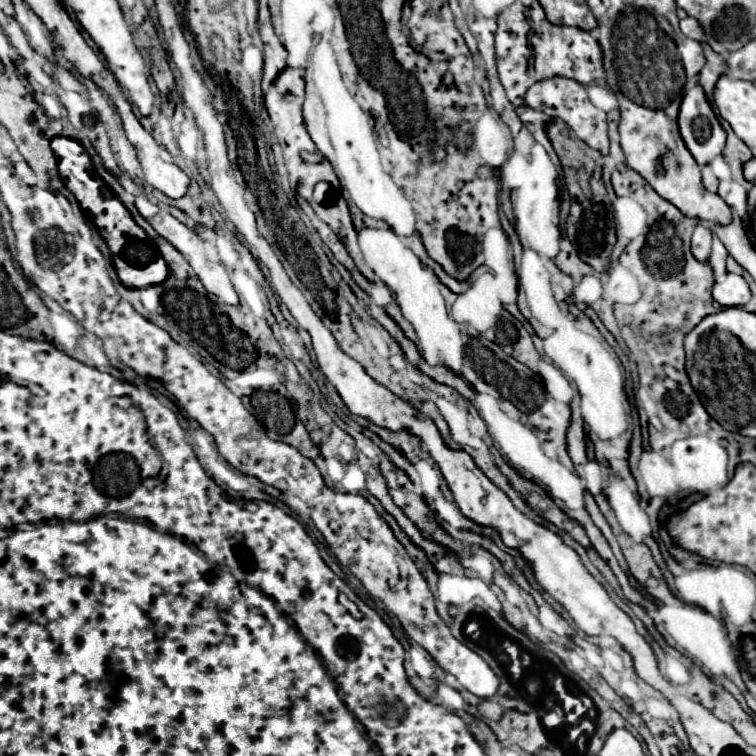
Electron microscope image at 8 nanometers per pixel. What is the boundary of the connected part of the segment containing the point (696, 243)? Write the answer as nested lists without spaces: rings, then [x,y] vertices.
[[[698,223],[692,235],[692,255],[698,261],[706,261],[710,255],[710,245],[712,245],[712,233],[702,223]]]

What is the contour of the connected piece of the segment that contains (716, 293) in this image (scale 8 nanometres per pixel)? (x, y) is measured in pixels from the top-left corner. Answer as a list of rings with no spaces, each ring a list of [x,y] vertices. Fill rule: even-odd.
[[[728,273],[724,281],[720,281],[712,287],[712,297],[722,307],[742,307],[750,301],[750,289],[748,289],[748,283],[744,281],[744,277]]]

